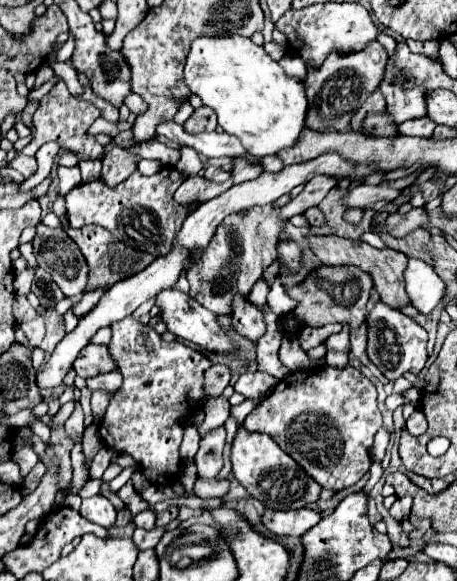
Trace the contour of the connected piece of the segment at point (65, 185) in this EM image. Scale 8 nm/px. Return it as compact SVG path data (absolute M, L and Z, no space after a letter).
M59 166L57 168L57 176L59 176L61 194L67 194L67 192L71 192L71 188L75 188L75 186L81 184L81 174L79 174L79 168L77 166L73 166L73 168Z

